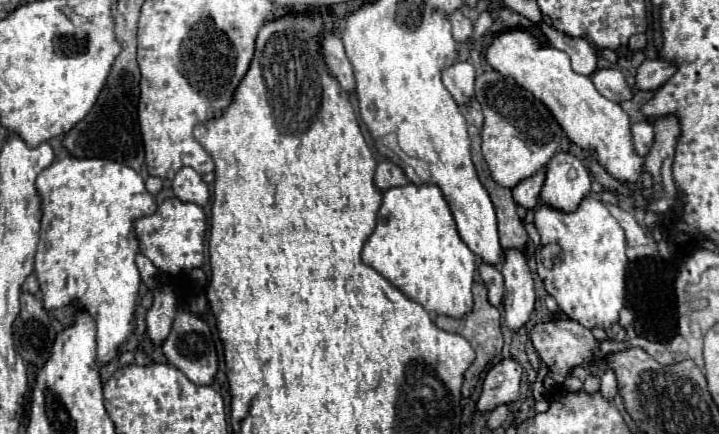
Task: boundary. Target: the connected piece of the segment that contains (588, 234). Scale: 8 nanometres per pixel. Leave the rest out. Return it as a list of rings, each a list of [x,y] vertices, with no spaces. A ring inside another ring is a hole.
[[[590,196],[574,212],[540,204],[534,214],[534,226],[542,236],[536,248],[538,276],[544,280],[548,294],[558,302],[560,310],[586,328],[598,326],[606,330],[616,324],[618,312],[624,306],[628,258],[624,230],[608,208]]]

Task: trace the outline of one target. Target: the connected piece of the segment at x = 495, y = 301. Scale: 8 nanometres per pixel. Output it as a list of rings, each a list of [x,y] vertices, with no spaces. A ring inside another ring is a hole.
[[[480,264],[478,266],[480,270],[480,276],[488,288],[488,300],[492,306],[500,306],[502,302],[502,296],[504,296],[504,278],[500,274],[500,270],[496,266],[490,266],[490,264]]]

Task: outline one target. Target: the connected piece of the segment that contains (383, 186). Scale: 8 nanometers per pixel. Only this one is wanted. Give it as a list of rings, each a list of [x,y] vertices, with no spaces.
[[[384,160],[384,162],[380,162],[378,168],[376,168],[374,182],[376,182],[376,186],[384,192],[384,190],[394,188],[394,186],[404,186],[404,184],[408,184],[410,180],[406,178],[404,170],[402,170],[398,164],[394,164],[394,162],[390,162],[390,160]]]

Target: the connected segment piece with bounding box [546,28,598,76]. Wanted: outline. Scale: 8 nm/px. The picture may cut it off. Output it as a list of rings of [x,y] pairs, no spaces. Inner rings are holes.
[[[546,28],[546,36],[554,48],[558,48],[570,56],[574,72],[592,76],[598,70],[598,58],[584,38],[566,36],[562,32],[556,32],[554,28]]]

